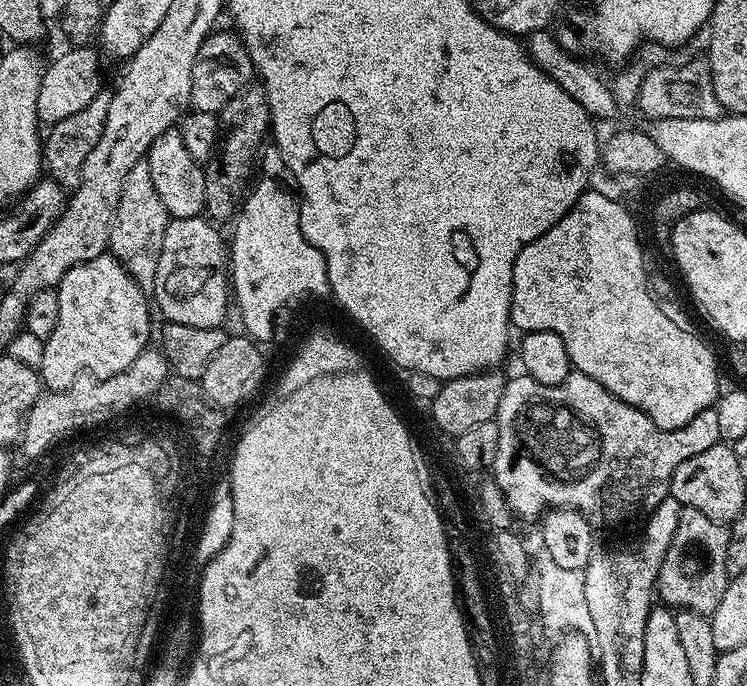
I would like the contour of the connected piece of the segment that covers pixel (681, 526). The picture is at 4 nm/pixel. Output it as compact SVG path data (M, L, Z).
M681 507L678 514L678 530L674 530L674 538L670 542L670 550L666 550L666 558L660 567L656 579L658 596L667 607L673 610L697 612L708 616L722 602L722 594L728 589L729 575L726 570L726 546L728 545L728 528L714 522L702 514L702 510Z

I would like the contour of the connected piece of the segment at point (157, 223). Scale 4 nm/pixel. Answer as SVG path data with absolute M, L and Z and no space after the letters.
M147 159L140 160L126 174L126 183L122 186L122 198L118 198L118 210L110 226L108 247L111 255L118 258L122 265L141 286L151 286L154 274L158 274L158 254L162 254L162 237L166 235L166 226L170 217L158 190L150 178L150 166Z

